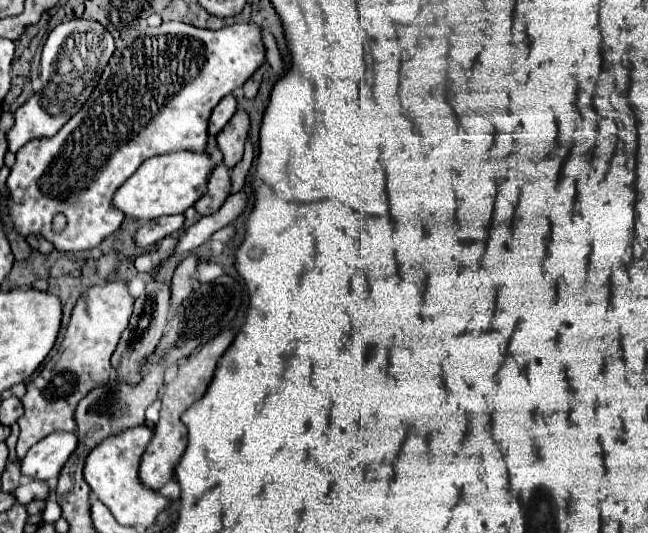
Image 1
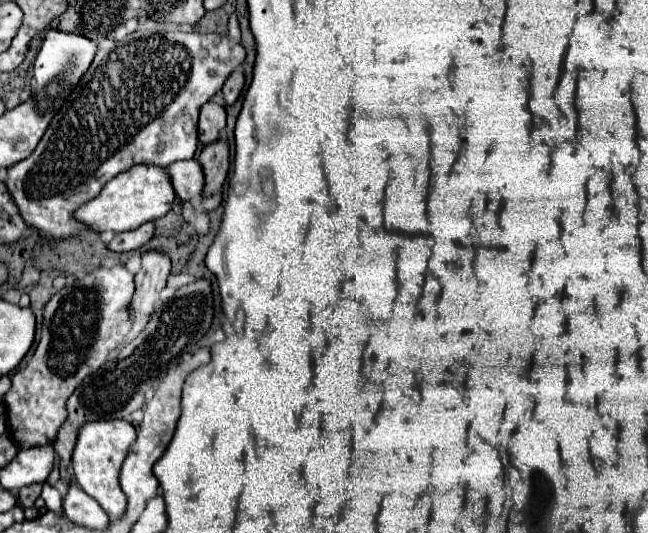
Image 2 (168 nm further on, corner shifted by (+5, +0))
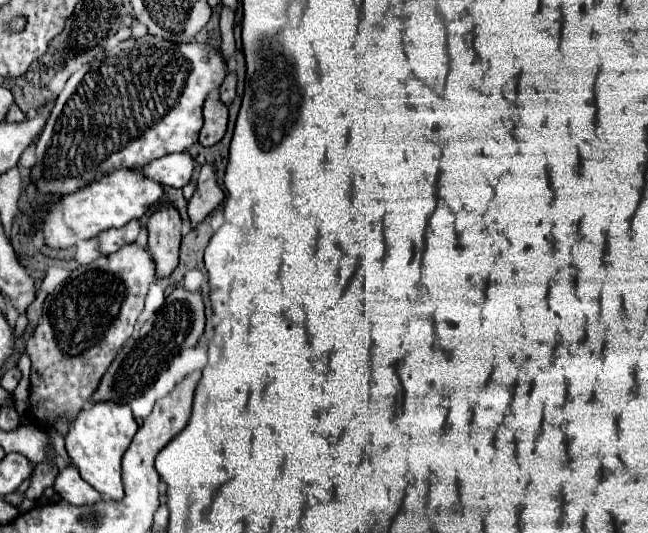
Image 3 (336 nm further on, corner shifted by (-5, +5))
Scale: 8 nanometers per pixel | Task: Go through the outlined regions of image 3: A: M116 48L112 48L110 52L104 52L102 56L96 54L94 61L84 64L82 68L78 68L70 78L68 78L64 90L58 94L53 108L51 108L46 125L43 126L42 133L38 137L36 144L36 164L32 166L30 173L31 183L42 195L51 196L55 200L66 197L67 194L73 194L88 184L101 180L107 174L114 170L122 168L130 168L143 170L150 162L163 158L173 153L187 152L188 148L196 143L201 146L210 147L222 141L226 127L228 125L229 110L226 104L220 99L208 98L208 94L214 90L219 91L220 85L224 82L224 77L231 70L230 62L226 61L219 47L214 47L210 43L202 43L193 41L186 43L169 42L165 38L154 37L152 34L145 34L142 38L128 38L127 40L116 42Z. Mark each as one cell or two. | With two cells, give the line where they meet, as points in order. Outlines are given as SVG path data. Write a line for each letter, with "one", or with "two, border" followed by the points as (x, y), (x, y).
A: two, border (207, 97), (203, 101), (201, 108), (202, 125), (198, 134), (199, 142)

